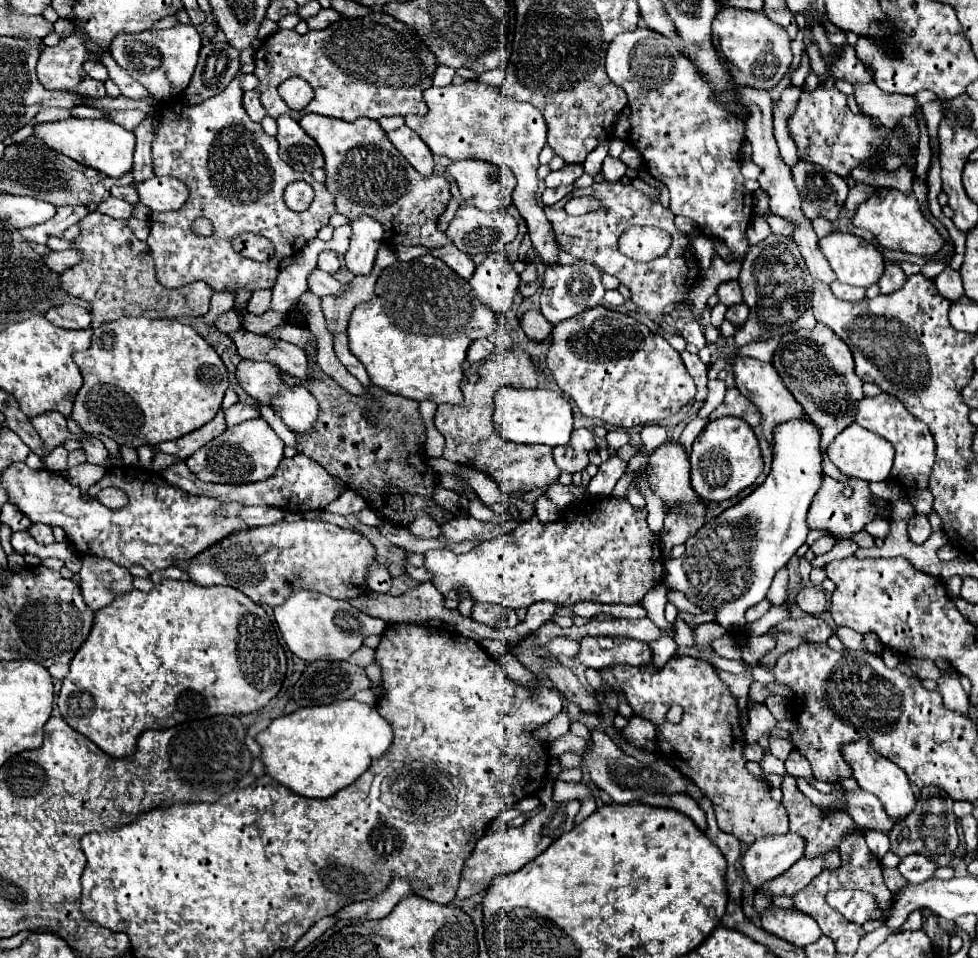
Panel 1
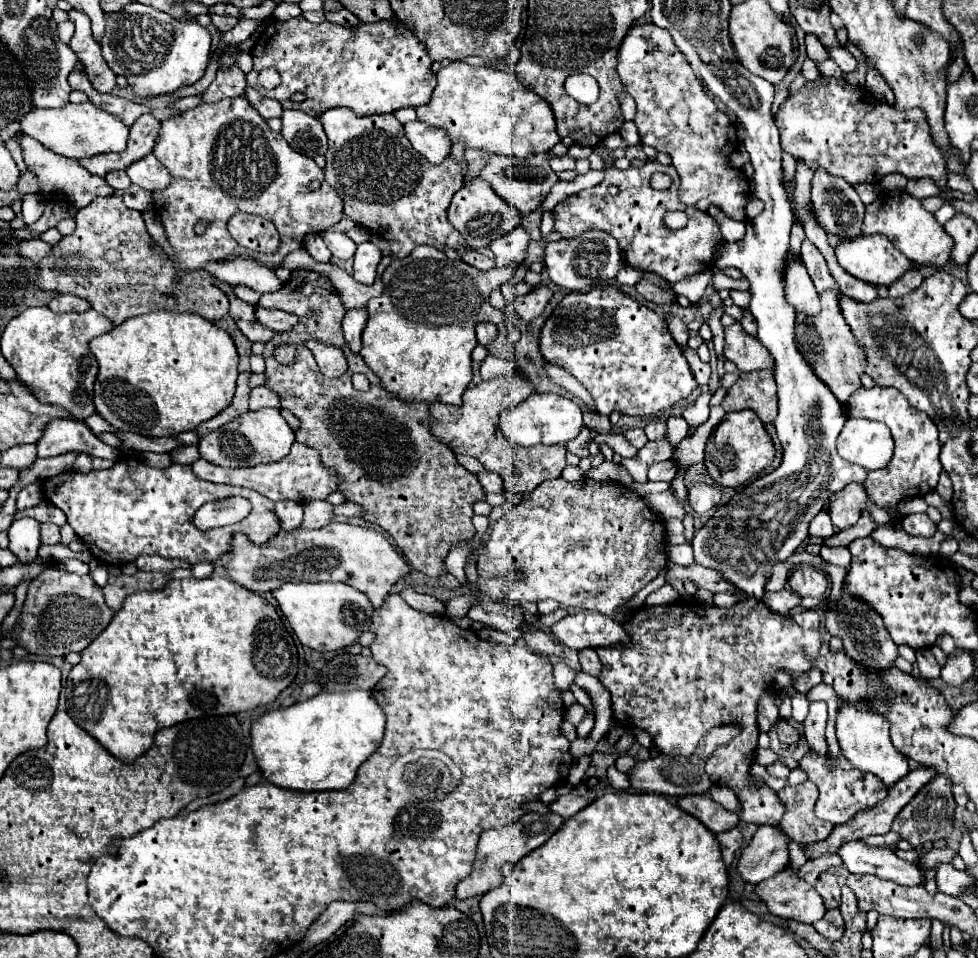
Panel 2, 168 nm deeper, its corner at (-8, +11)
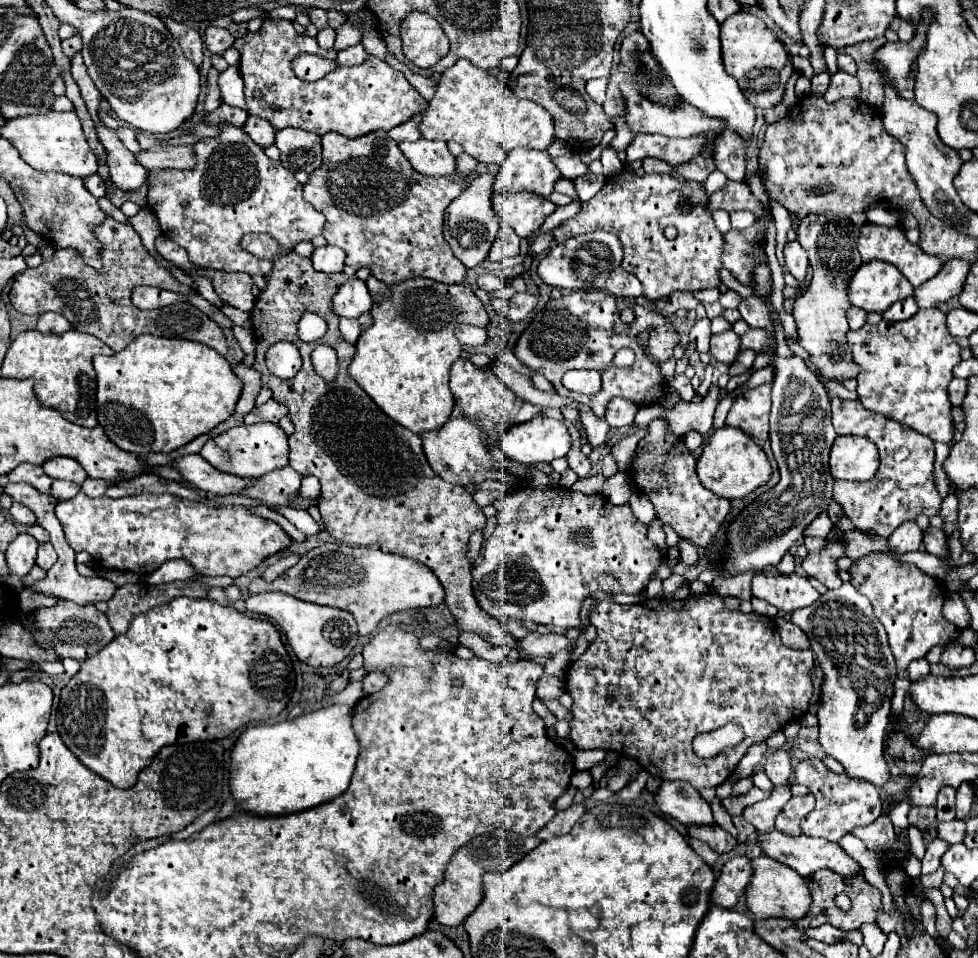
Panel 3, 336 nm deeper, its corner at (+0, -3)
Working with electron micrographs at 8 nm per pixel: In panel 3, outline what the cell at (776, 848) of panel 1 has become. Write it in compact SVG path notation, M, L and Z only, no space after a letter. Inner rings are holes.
M736 856L728 860L720 870L714 888L710 890L710 902L722 908L732 908L744 894L744 888L750 882L750 874L752 868L748 856Z

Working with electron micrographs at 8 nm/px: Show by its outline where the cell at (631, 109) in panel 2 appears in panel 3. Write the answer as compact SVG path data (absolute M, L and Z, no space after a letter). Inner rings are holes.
M603 76L592 79L586 84L587 94L597 104L602 105L606 99L607 82L609 82L609 77Z

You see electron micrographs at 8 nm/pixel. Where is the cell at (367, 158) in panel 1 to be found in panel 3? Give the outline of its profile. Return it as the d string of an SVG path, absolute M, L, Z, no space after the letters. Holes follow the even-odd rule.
M374 130L360 138L344 138L338 132L322 136L324 164L314 170L304 184L304 200L326 216L324 238L328 244L346 252L346 264L354 268L366 266L372 276L386 284L404 282L408 278L426 276L442 284L462 282L466 268L452 254L448 242L442 236L444 210L464 190L462 180L454 182L450 176L422 176L400 152L398 144L384 130Z

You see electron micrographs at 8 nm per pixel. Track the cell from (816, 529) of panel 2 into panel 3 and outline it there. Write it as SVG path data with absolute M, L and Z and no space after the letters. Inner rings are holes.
M824 512L824 514L818 514L818 516L808 524L808 528L804 530L804 534L806 534L806 536L822 536L822 538L826 538L826 536L830 534L830 530L832 530L832 520L830 520L830 516Z

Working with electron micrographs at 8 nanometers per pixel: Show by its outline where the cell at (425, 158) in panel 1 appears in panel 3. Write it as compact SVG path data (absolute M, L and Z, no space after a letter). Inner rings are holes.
M420 138L416 142L402 142L400 150L412 168L424 176L448 176L456 170L456 160L446 142Z

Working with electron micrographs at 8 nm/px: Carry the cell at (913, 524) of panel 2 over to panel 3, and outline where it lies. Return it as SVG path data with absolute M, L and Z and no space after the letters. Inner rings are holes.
M904 522L904 526L896 528L892 536L888 538L888 548L894 554L906 554L906 552L916 552L920 550L922 542L922 530L918 528L916 522Z

